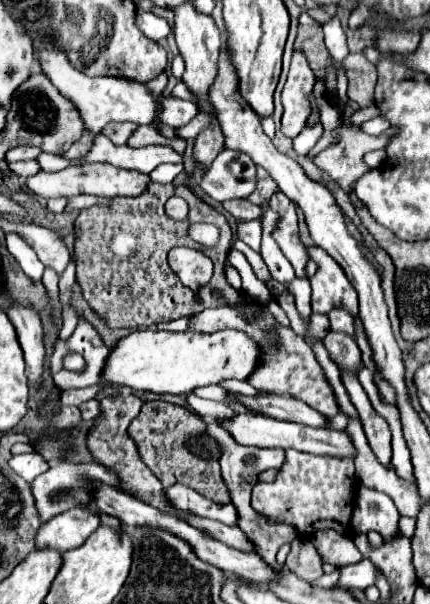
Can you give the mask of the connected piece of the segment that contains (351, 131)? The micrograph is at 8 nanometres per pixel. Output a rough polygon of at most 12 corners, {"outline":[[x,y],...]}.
{"outline":[[338,126],[340,142],[314,156],[350,194],[369,171],[363,156],[388,146],[390,128],[368,136],[358,126]]}

